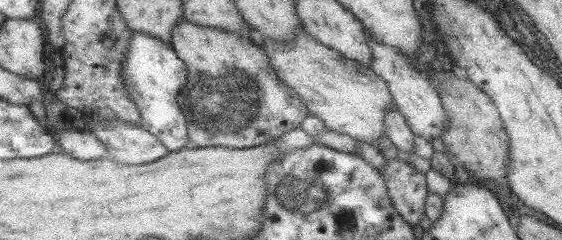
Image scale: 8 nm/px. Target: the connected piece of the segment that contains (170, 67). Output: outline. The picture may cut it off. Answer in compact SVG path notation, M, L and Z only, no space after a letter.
M135 31L124 73L130 96L142 110L143 127L157 135L172 152L192 146L190 121L181 102L190 80L190 69L174 44Z

